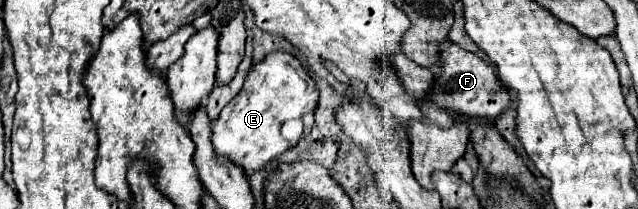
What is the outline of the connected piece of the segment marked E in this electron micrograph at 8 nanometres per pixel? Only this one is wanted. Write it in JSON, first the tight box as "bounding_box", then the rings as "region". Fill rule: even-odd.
{"bounding_box":[212,52,318,172],"region":[[[270,52],[262,62],[250,68],[240,94],[220,112],[220,118],[212,124],[212,144],[218,154],[230,158],[236,166],[246,172],[264,168],[274,156],[286,152],[305,138],[314,124],[314,110],[318,106],[318,86],[308,76],[298,58],[288,52]]]}

